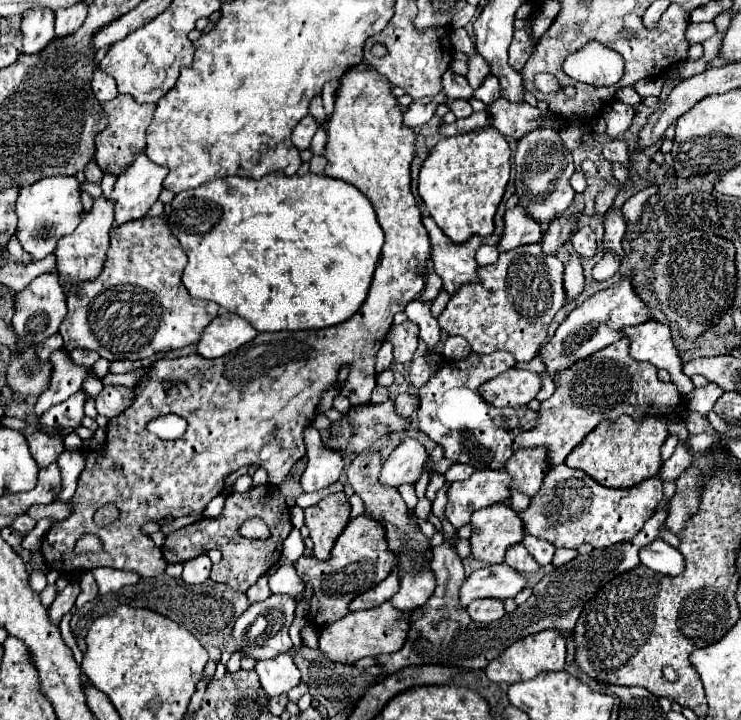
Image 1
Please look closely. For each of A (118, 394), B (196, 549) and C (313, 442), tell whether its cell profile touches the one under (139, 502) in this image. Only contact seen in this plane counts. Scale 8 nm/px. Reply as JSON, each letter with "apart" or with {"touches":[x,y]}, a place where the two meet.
{"A":{"touches":[125,408]},"B":{"touches":[163,557]},"C":{"touches":[304,441]}}

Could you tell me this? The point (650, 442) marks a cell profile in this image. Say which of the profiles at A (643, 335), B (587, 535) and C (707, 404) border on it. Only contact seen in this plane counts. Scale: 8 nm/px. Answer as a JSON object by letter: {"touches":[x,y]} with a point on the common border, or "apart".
{"A":"apart","B":{"touches":[604,484]},"C":"apart"}

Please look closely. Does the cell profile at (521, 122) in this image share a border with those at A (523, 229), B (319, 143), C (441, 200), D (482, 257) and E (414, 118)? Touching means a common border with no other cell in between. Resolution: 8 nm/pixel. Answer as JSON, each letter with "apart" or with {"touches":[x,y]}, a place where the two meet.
{"A":"apart","B":"apart","C":{"touches":[497,130]},"D":"apart","E":"apart"}

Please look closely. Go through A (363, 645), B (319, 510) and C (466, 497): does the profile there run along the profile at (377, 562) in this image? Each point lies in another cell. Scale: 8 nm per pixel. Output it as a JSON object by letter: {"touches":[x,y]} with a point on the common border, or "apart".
{"A":{"touches":[334,621]},"B":{"touches":[333,544]},"C":"apart"}

